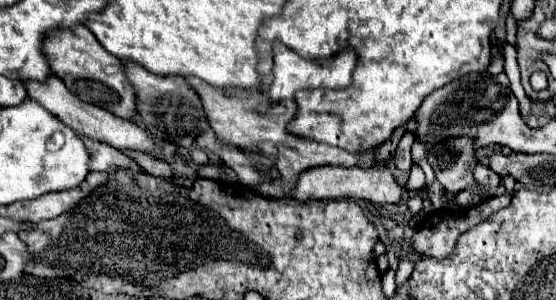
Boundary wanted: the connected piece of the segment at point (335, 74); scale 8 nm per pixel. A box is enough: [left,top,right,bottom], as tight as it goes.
[269,43,355,101]

